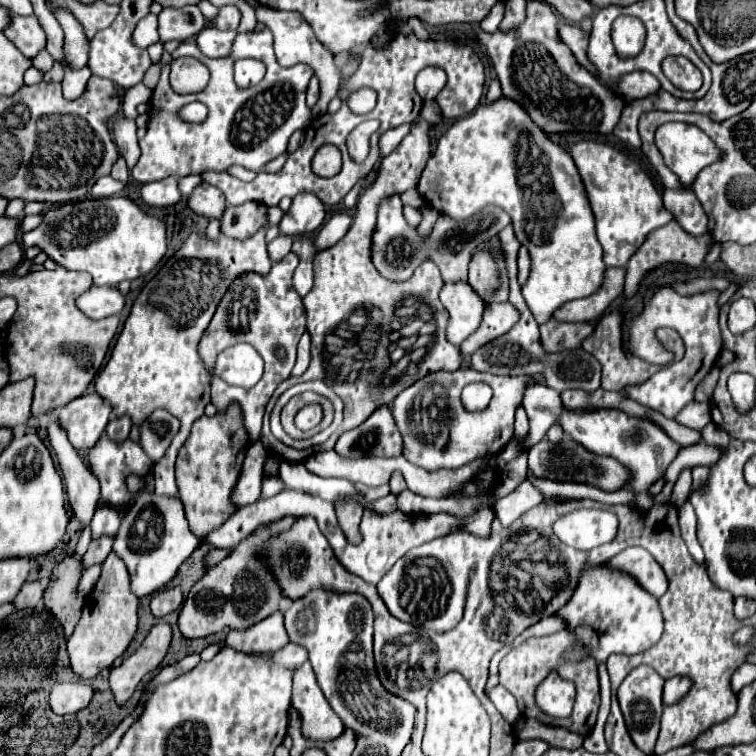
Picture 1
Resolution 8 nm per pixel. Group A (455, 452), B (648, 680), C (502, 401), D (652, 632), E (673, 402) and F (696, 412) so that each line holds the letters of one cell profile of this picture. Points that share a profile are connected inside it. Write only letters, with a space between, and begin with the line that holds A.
A C
B
D
E
F

